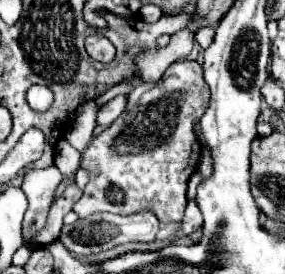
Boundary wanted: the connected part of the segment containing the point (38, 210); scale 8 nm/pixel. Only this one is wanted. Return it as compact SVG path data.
M51 165L45 169L27 169L23 175L23 193L29 199L29 207L23 219L23 243L33 251L33 237L43 227L47 219L47 211L53 203L55 189L63 181L61 171Z

